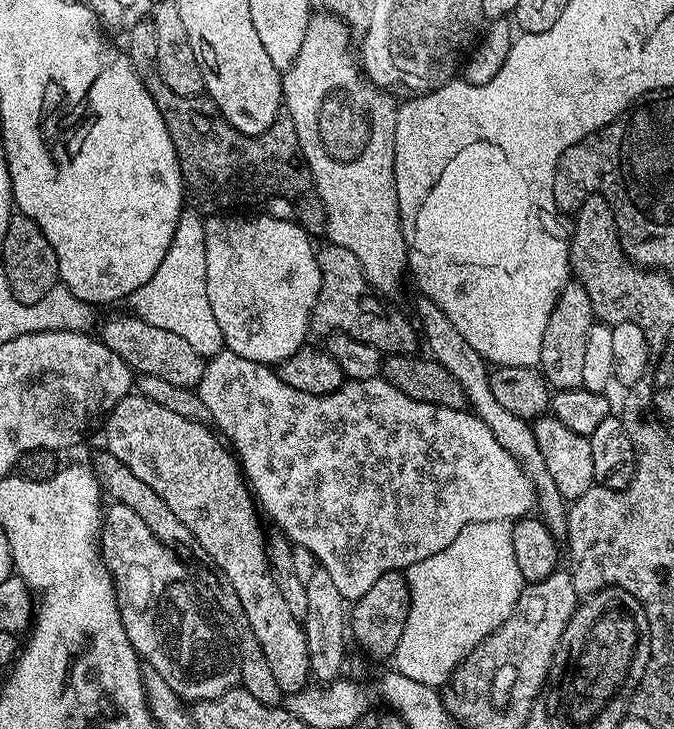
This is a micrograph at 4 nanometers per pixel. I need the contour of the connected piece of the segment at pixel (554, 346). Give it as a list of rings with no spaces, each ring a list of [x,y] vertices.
[[[575,282],[565,283],[558,294],[558,302],[554,302],[554,310],[550,310],[550,318],[542,330],[542,350],[540,351],[539,369],[548,381],[549,389],[561,392],[578,388],[582,385],[584,372],[586,333],[594,323],[594,313],[590,294],[582,285]]]

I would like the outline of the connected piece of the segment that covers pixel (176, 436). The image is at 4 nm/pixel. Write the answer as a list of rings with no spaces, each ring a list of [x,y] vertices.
[[[129,394],[116,401],[107,416],[108,421],[104,424],[107,451],[112,452],[118,462],[124,462],[142,482],[146,482],[146,486],[150,486],[150,490],[154,490],[154,494],[158,494],[158,498],[166,502],[166,506],[170,506],[170,510],[174,510],[174,514],[178,514],[186,530],[202,542],[206,554],[210,554],[226,578],[230,578],[230,586],[234,586],[234,594],[238,594],[238,602],[242,602],[242,610],[246,610],[250,630],[254,630],[254,638],[258,638],[258,646],[262,646],[262,654],[266,654],[266,662],[270,662],[270,674],[274,674],[274,682],[278,682],[281,693],[291,694],[309,687],[304,626],[294,618],[294,614],[290,614],[282,594],[278,594],[276,579],[268,566],[266,536],[260,533],[260,524],[256,521],[258,508],[233,453],[208,424],[182,418],[182,414],[174,414],[174,410],[166,410],[166,406],[158,406],[158,402],[150,402],[150,398],[139,394]]]

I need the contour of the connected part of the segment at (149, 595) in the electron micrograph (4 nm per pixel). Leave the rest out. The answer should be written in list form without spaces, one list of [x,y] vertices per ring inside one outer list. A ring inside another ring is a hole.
[[[109,503],[102,512],[100,530],[100,559],[112,576],[112,585],[116,587],[116,602],[120,606],[120,617],[126,630],[126,638],[134,646],[136,655],[147,667],[158,670],[166,678],[170,690],[185,702],[217,700],[231,688],[240,684],[240,662],[236,654],[236,642],[221,612],[204,595],[204,589],[194,579],[180,559],[171,552],[154,534],[130,506]]]

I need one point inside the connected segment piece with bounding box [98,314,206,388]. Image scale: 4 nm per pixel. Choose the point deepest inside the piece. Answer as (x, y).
(147, 350)

